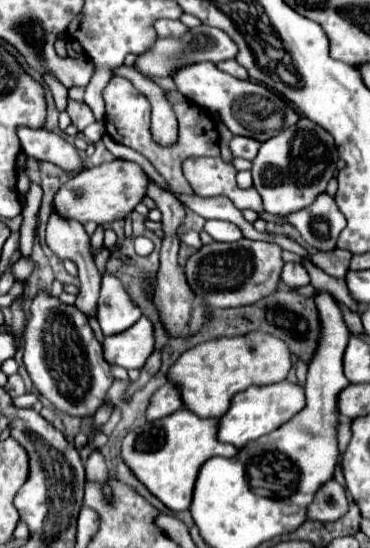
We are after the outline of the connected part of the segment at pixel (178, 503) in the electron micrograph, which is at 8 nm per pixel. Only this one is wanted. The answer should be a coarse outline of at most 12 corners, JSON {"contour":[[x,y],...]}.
{"contour":[[188,408],[132,430],[122,458],[170,510],[202,464],[232,458],[218,420]]}

